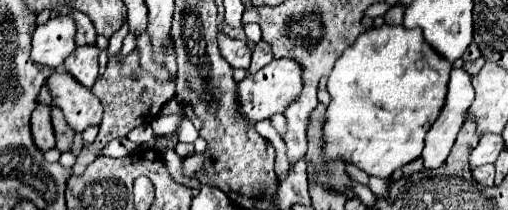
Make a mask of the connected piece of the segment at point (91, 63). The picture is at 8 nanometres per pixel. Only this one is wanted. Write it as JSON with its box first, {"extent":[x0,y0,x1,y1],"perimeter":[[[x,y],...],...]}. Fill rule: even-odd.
{"extent":[64,45,100,87],"perimeter":[[[82,45],[76,47],[70,57],[66,57],[64,69],[74,75],[84,87],[92,87],[98,77],[98,53],[100,49],[96,45]]]}

